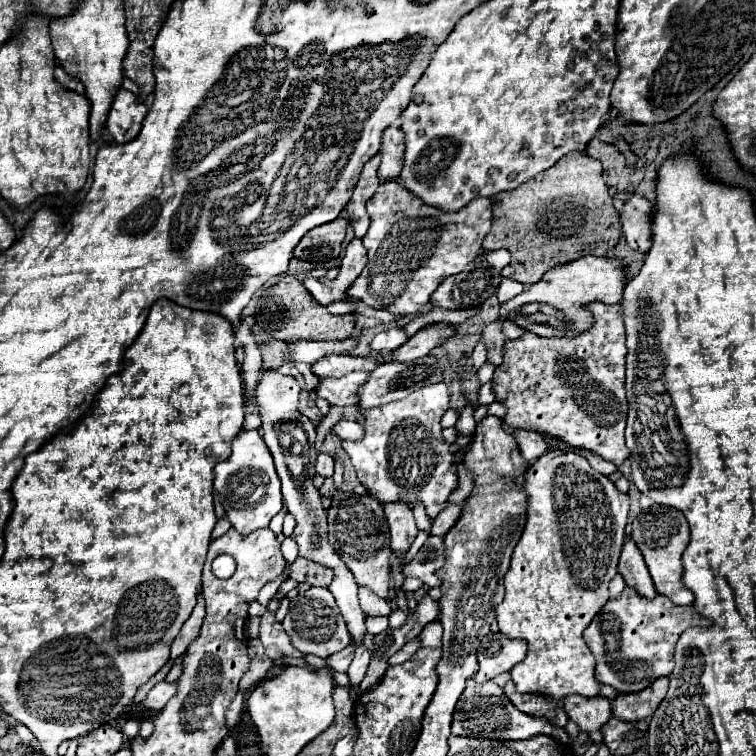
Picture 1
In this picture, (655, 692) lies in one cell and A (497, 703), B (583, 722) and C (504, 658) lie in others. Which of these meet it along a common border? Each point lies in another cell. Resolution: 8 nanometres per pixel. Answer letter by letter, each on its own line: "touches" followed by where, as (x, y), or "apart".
A: apart
B: touches (611, 708)
C: apart

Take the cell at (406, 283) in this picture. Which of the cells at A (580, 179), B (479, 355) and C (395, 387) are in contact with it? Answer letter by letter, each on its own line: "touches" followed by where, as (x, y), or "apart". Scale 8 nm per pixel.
A: touches (491, 223)
B: apart
C: apart

